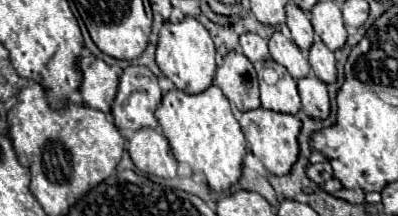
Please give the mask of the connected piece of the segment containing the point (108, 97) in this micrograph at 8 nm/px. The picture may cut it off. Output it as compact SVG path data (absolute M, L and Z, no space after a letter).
M93 55L81 57L79 69L83 71L81 97L85 105L103 113L111 113L111 105L119 87L119 75L103 59Z

